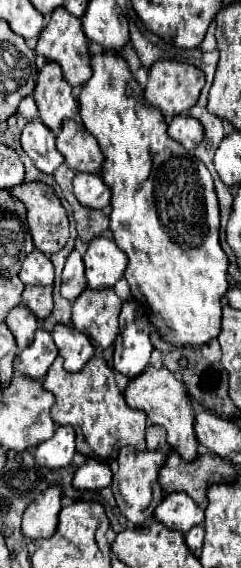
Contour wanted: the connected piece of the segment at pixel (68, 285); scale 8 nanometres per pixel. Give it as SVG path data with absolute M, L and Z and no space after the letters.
M73 251L67 257L65 269L63 269L63 283L61 283L61 295L67 301L75 301L83 289L87 287L87 279L85 279L85 267L83 267L83 257Z

